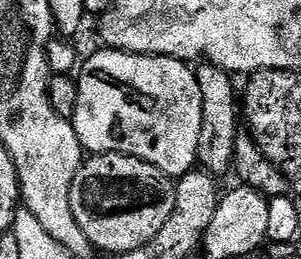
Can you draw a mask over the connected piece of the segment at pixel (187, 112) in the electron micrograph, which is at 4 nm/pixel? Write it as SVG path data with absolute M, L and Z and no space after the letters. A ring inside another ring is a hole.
M102 47L85 64L77 85L77 106L71 113L82 149L93 154L140 156L174 178L194 171L201 151L203 90L196 71L184 59Z

